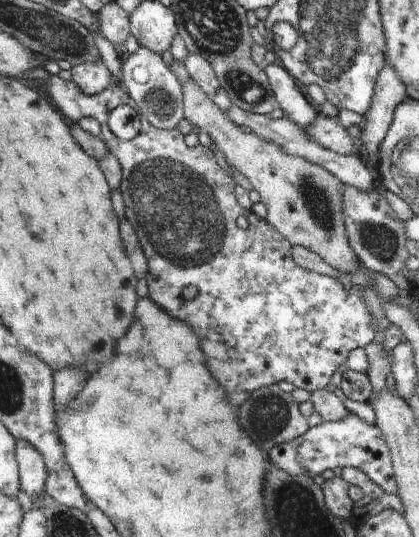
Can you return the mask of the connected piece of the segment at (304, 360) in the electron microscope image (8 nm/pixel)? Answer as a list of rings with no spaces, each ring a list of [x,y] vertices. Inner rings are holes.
[[[50,75],[45,81],[37,80],[33,84],[50,97],[68,121],[92,117],[101,122],[101,138],[110,152],[118,157],[123,168],[119,190],[125,204],[125,216],[136,228],[149,260],[149,274],[145,278],[148,296],[173,318],[190,325],[202,339],[210,372],[226,389],[235,408],[250,396],[249,392],[280,380],[310,393],[324,389],[336,368],[346,360],[347,354],[372,341],[374,319],[365,305],[361,290],[354,286],[343,288],[333,277],[296,265],[290,257],[291,244],[267,220],[260,220],[260,217],[238,205],[234,196],[237,184],[220,168],[210,148],[199,143],[190,147],[180,130],[159,129],[144,117],[141,118],[141,129],[133,139],[127,141],[118,138],[108,128],[110,112],[120,104],[128,104],[136,111],[138,106],[129,91],[122,90],[120,83],[112,83],[97,95],[87,95],[73,80],[65,81],[58,75]],[[238,216],[246,218],[245,229],[240,229],[236,224]],[[186,286],[197,288],[198,295],[194,299],[187,300],[182,295]]]

